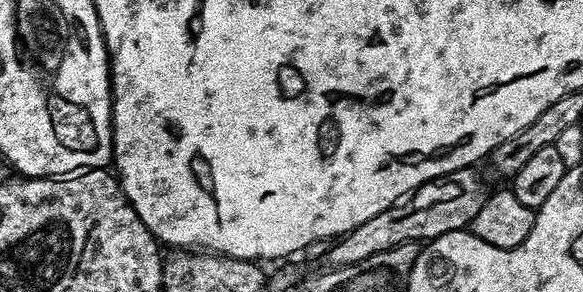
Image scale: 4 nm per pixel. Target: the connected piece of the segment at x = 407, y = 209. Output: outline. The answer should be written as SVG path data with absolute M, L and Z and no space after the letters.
M475 167L453 171L449 175L417 187L402 203L381 211L381 215L375 215L361 227L338 238L330 246L332 247L330 264L338 267L361 263L361 259L369 259L369 255L381 255L381 251L401 247L401 243L410 241L426 243L437 239L437 235L468 228L471 221L477 219L477 211L481 211L489 196L489 188L487 189L479 171Z

